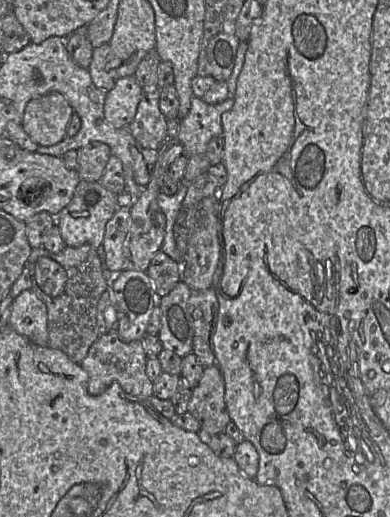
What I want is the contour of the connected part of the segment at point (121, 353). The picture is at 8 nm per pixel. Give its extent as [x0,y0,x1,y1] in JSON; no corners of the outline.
[80,332,153,398]

